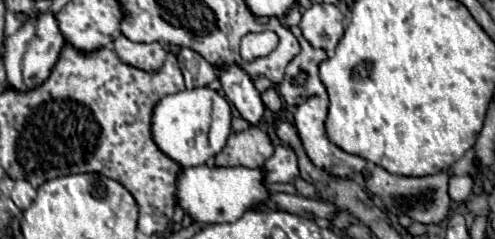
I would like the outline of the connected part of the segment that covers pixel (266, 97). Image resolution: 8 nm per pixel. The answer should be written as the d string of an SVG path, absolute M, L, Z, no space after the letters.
M274 88L266 90L266 92L262 94L262 100L264 100L264 104L266 104L266 108L268 108L270 112L274 112L274 114L280 112L280 108L282 108L282 100L280 100L280 96L278 96L278 92L276 92Z

